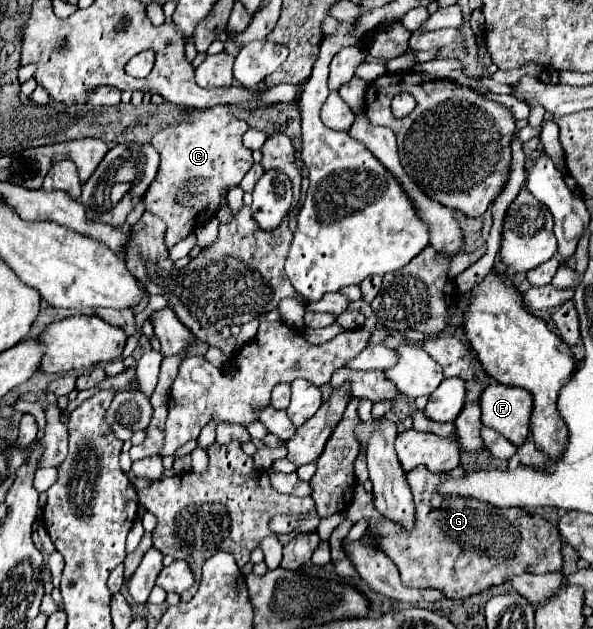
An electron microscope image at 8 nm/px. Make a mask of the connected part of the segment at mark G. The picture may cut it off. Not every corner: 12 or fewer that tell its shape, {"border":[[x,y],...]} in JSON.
{"border":[[406,473],[410,531],[356,487],[404,585],[464,599],[512,575],[562,571],[554,523],[438,497],[446,473]]}

